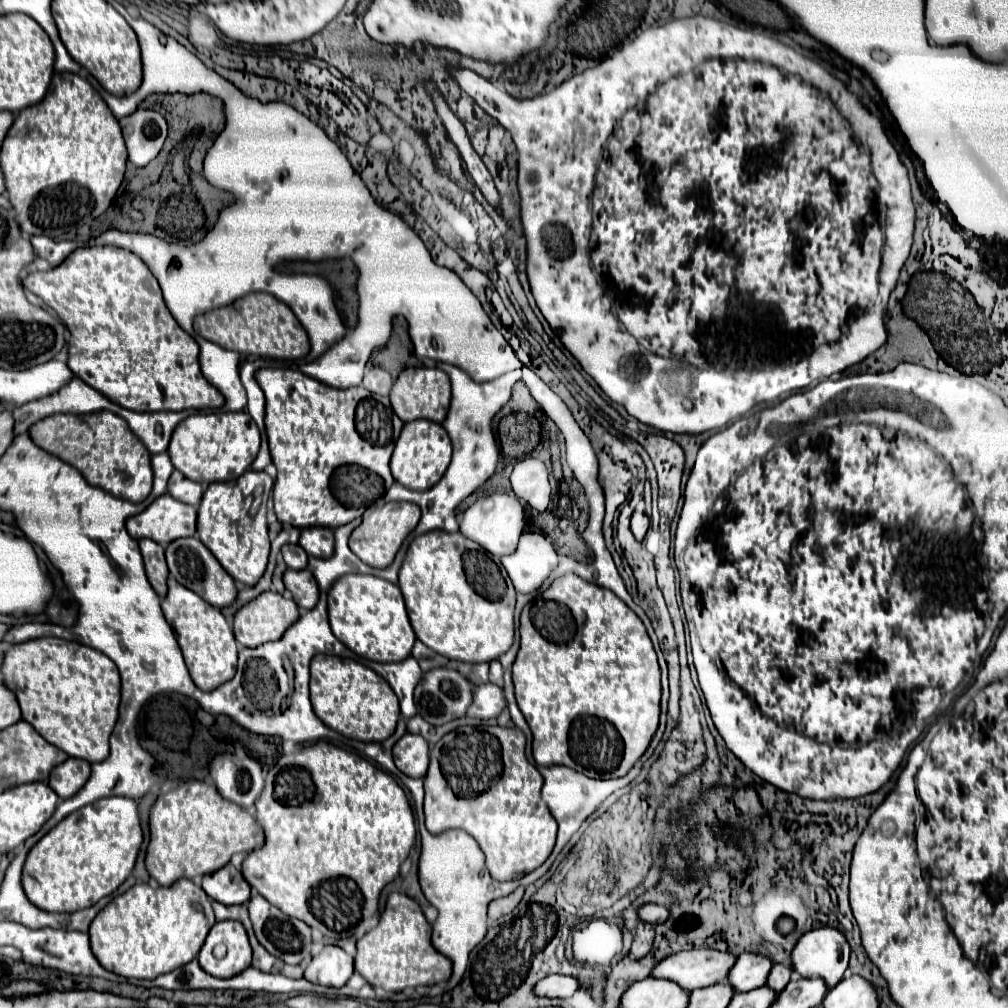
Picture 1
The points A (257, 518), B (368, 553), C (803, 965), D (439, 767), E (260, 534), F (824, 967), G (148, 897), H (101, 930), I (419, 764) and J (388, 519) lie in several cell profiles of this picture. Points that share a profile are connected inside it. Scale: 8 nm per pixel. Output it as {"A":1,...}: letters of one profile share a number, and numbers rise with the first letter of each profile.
{"A":1,"B":2,"C":3,"D":4,"E":1,"F":3,"G":5,"H":5,"I":6,"J":2}

